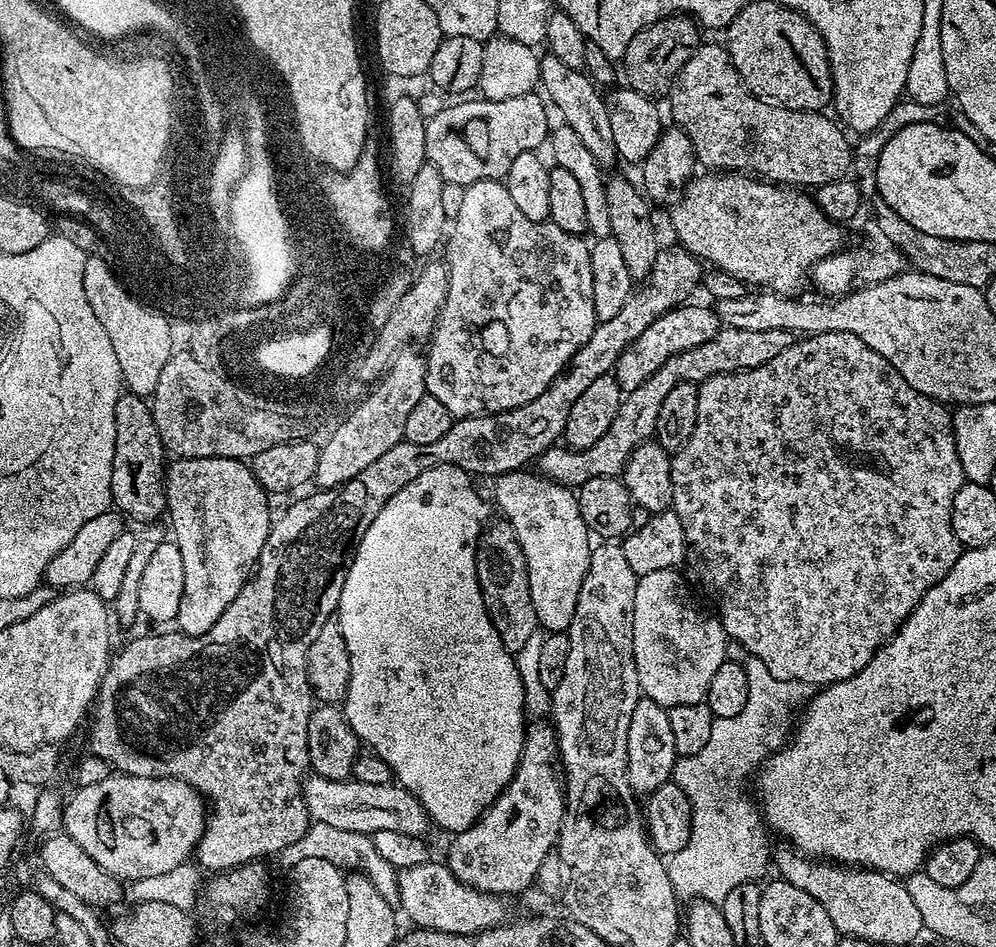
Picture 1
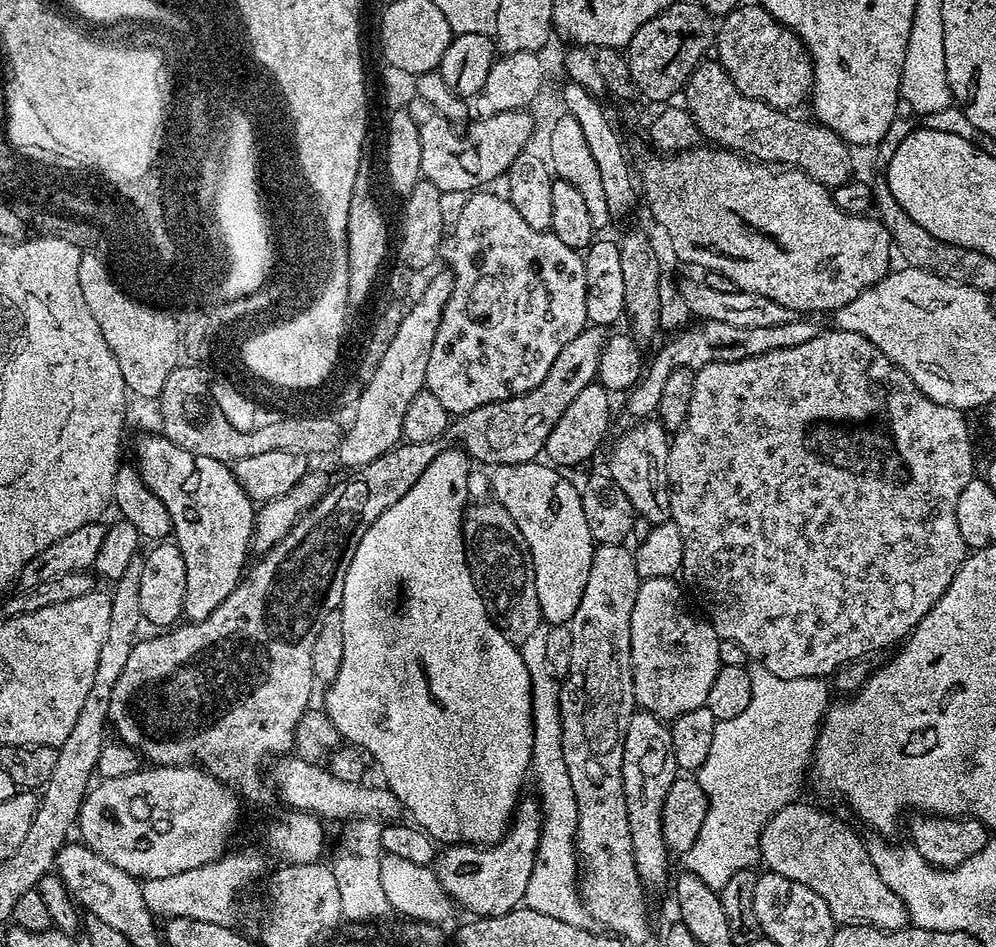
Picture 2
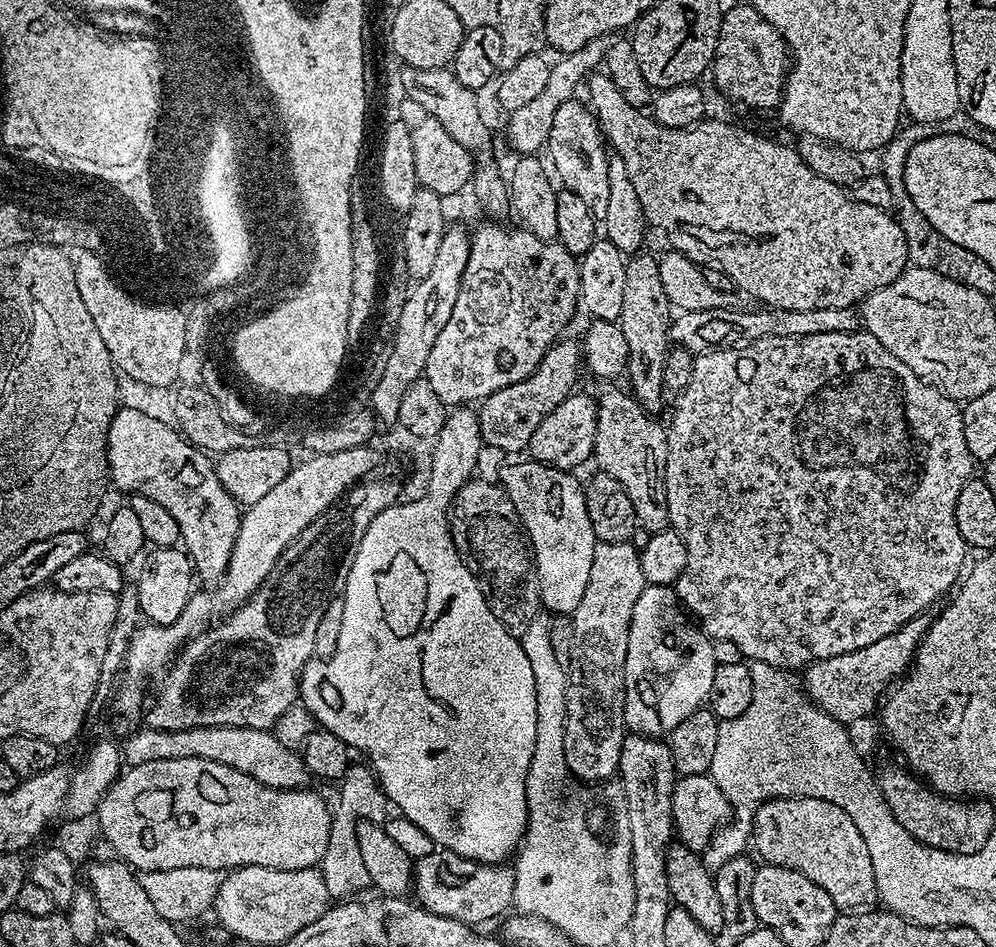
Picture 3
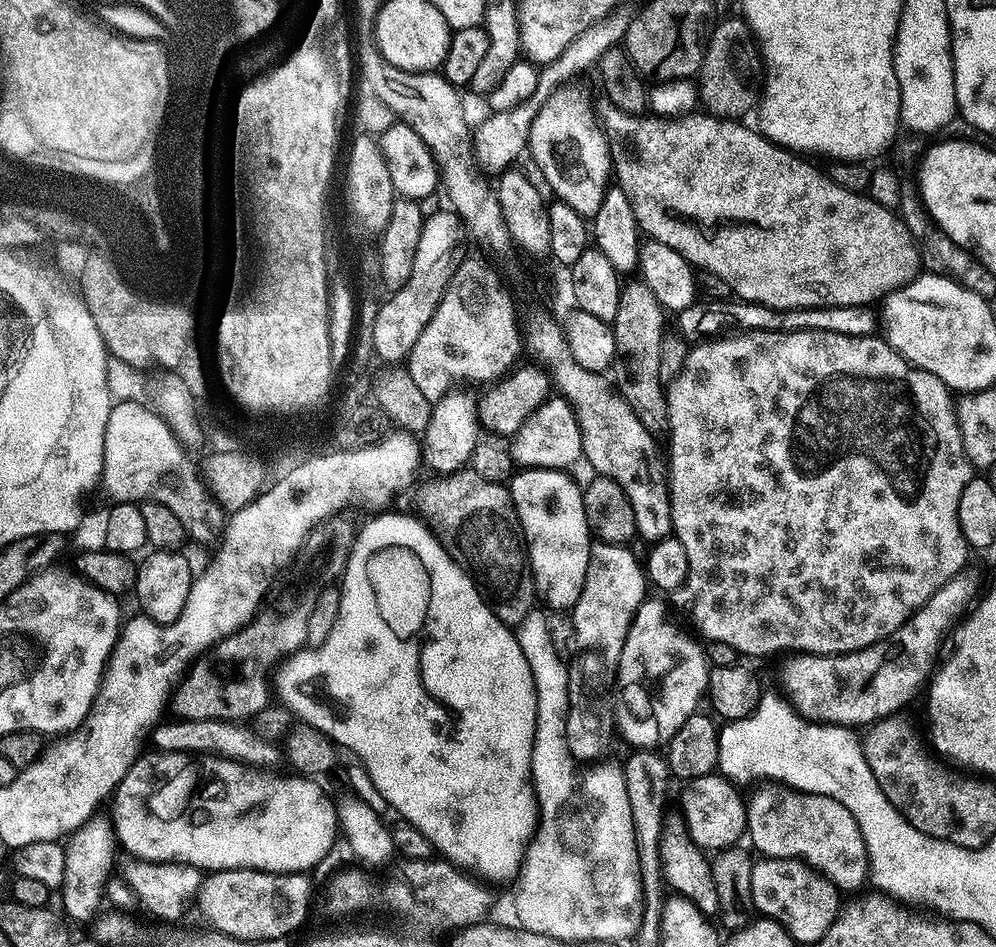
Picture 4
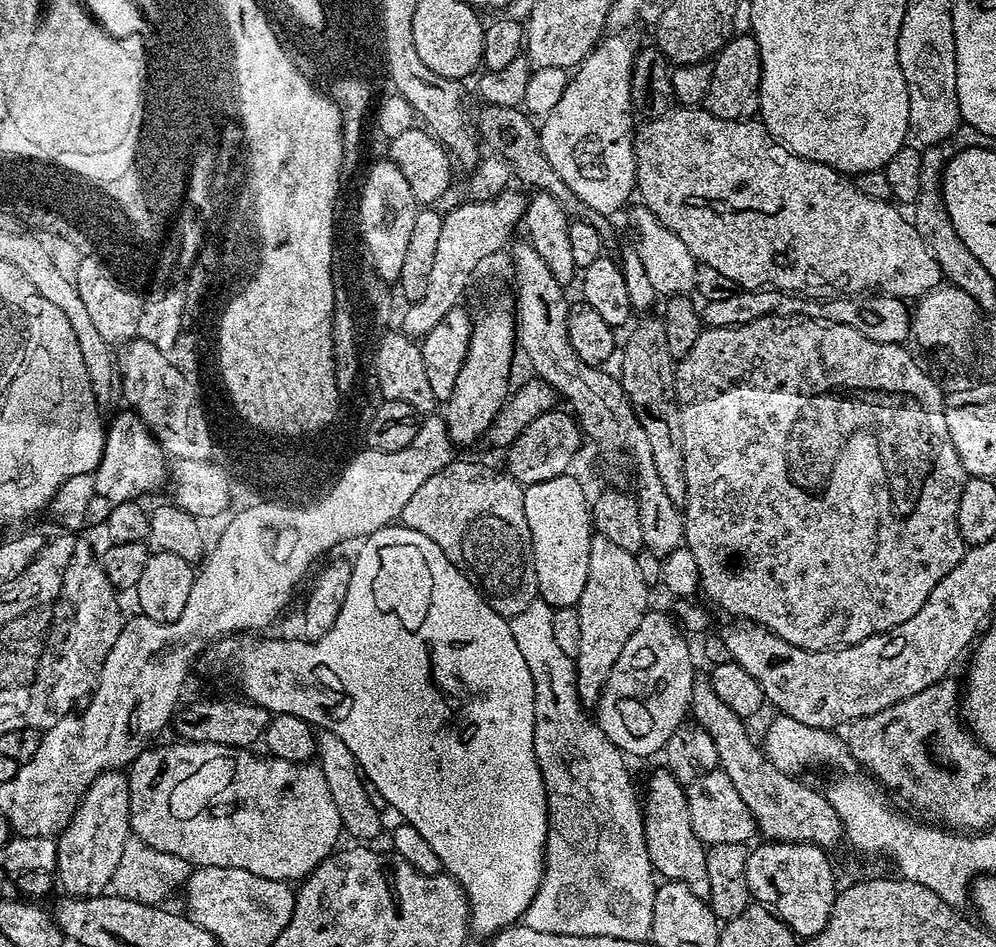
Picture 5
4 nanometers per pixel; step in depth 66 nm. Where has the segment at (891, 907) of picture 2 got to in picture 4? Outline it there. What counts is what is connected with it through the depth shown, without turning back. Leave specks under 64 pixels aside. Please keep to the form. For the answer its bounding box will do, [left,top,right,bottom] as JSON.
[746,786,869,893]

